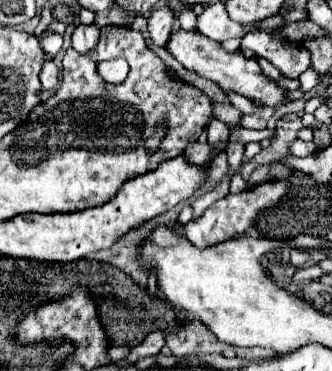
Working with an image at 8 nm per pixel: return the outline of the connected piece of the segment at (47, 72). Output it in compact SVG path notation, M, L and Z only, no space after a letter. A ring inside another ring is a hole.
M45 61L41 69L41 85L43 89L55 89L59 83L59 69L53 61Z

